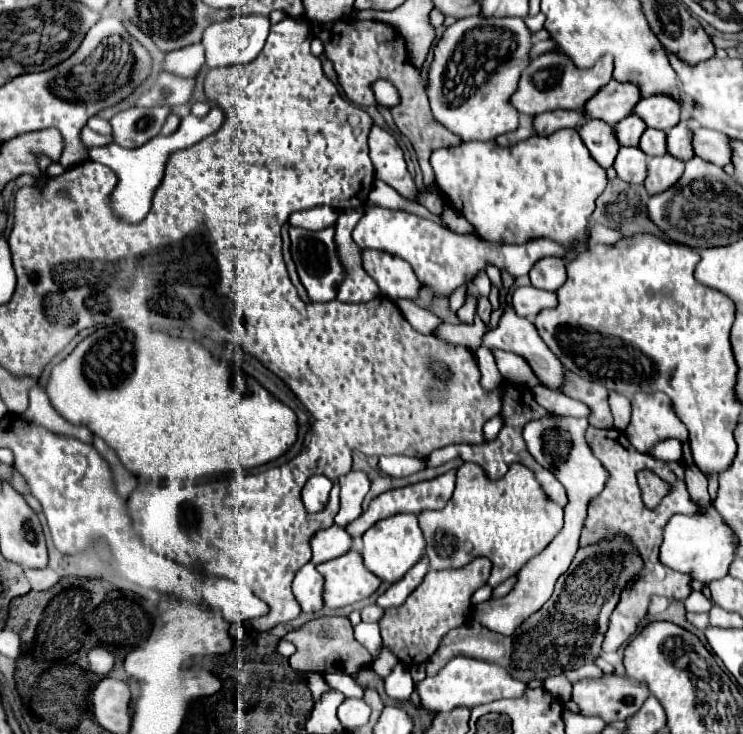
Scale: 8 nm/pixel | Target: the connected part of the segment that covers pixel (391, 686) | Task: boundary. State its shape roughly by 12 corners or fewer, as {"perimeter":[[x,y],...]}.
{"perimeter":[[402,662],[384,680],[392,700],[408,700],[414,680]]}

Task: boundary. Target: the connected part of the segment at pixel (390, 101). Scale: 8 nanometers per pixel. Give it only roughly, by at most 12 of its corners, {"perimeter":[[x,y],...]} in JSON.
{"perimeter":[[372,82],[376,104],[392,108],[400,104],[400,94],[392,82]]}

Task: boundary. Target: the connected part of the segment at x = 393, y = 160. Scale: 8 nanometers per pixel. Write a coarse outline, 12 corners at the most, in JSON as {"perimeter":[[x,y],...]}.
{"perimeter":[[374,124],[368,146],[378,178],[404,198],[416,186],[394,136]]}

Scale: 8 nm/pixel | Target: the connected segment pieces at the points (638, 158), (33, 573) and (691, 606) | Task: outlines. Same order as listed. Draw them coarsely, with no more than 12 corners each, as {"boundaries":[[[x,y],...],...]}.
{"boundaries":[[[620,148],[616,176],[628,184],[646,178],[646,154],[640,148]],[[50,568],[24,570],[32,590],[48,590],[60,580]],[[702,592],[684,600],[688,612],[708,612],[712,608]]]}

